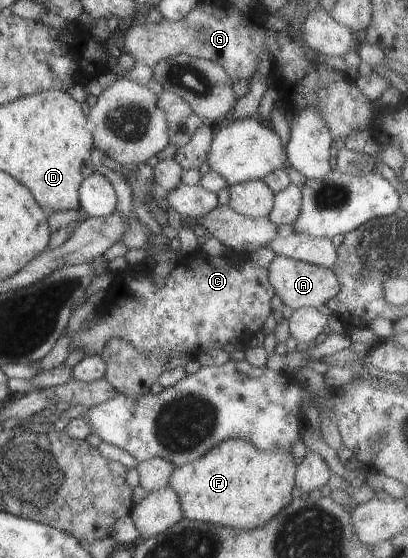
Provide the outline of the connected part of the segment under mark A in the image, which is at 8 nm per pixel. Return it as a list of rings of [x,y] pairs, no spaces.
[[[276,255],[267,265],[268,281],[273,287],[275,296],[291,310],[300,308],[317,308],[337,295],[339,283],[331,268],[317,266]]]

